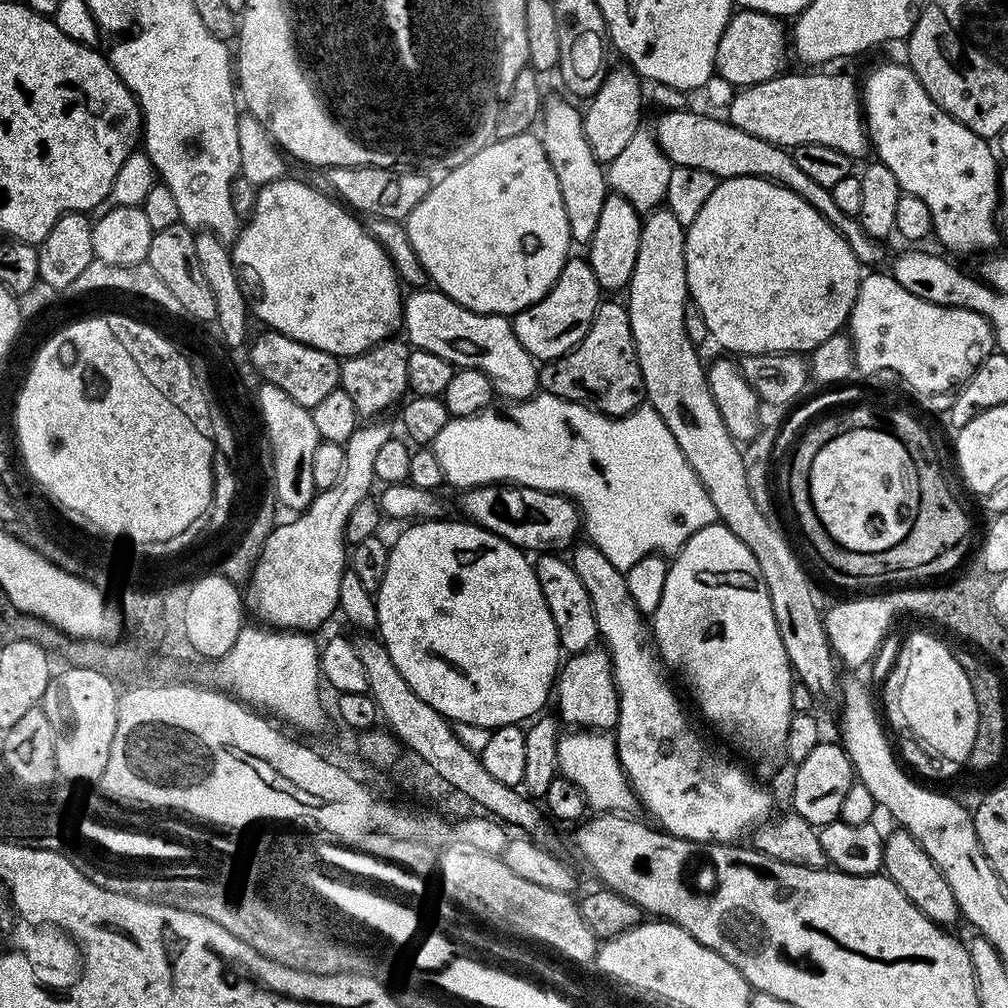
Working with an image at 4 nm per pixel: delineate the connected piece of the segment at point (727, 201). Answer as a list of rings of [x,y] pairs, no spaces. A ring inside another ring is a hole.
[[[743,176],[717,183],[714,194],[710,194],[706,206],[702,206],[698,218],[694,218],[694,222],[684,233],[684,253],[688,295],[691,303],[698,306],[702,318],[706,318],[709,337],[713,341],[716,339],[726,351],[746,356],[767,352],[812,353],[818,345],[826,342],[826,338],[837,335],[847,325],[862,279],[862,266],[858,258],[854,258],[854,250],[850,250],[846,238],[842,238],[842,234],[838,234],[838,230],[834,230],[834,226],[830,226],[830,222],[826,222],[826,218],[818,214],[818,210],[814,210],[810,202],[798,198],[798,194],[794,194],[789,188],[783,188],[781,184],[775,184],[773,180],[763,180],[757,176]]]

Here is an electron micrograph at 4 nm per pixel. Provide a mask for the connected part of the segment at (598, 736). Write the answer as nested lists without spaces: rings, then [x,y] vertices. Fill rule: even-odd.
[[[574,730],[572,734],[561,735],[557,746],[557,769],[561,777],[572,781],[579,787],[585,803],[591,811],[598,814],[614,814],[617,812],[628,812],[633,805],[636,806],[638,799],[635,789],[624,772],[624,767],[616,750],[615,737],[600,730]]]

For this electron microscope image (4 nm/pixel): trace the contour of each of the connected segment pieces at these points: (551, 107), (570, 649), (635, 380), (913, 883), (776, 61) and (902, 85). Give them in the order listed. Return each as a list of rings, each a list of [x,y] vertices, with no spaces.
[[[556,96],[549,100],[547,97],[542,104],[538,135],[554,170],[554,178],[558,178],[558,190],[562,190],[566,222],[570,222],[573,241],[580,246],[587,245],[594,234],[594,226],[598,226],[598,214],[602,214],[602,202],[606,202],[610,187],[605,165],[594,158],[594,150],[590,150],[590,142],[586,142],[581,109]]]
[[[544,554],[535,561],[536,586],[543,607],[545,604],[552,615],[551,627],[558,634],[561,649],[568,654],[587,652],[598,640],[590,594],[586,594],[586,586],[582,586],[582,578],[578,578],[571,563],[562,557],[560,554]]]
[[[616,298],[605,299],[597,306],[594,322],[578,346],[557,360],[547,361],[539,373],[539,387],[547,395],[584,404],[606,416],[628,416],[646,400],[634,334],[630,330],[630,314]]]
[[[903,830],[895,831],[887,833],[884,841],[883,871],[889,880],[893,880],[900,887],[902,894],[906,894],[906,898],[910,898],[910,902],[914,902],[914,906],[922,910],[922,914],[926,914],[941,926],[952,926],[962,915],[954,890],[950,890],[950,882],[946,882],[942,870],[934,866],[930,854],[926,854],[926,850],[918,846],[918,842],[910,833]]]
[[[740,8],[733,11],[726,30],[722,30],[722,38],[718,42],[715,75],[721,76],[728,84],[736,84],[737,89],[749,88],[752,84],[761,84],[781,75],[785,71],[784,63],[788,60],[788,52],[790,56],[790,32],[787,27],[784,29],[784,24],[785,21],[781,17],[771,16],[758,10]]]
[[[904,62],[880,64],[869,70],[864,84],[862,80],[862,107],[868,139],[874,152],[880,155],[877,156],[879,163],[885,164],[894,173],[894,178],[898,178],[901,192],[909,192],[914,194],[914,198],[922,198],[922,202],[926,202],[935,239],[940,239],[949,248],[949,253],[991,253],[997,247],[995,244],[999,242],[1002,231],[998,223],[1002,168],[996,165],[998,156],[993,145],[991,148],[985,137],[974,134],[974,130],[943,112]]]

